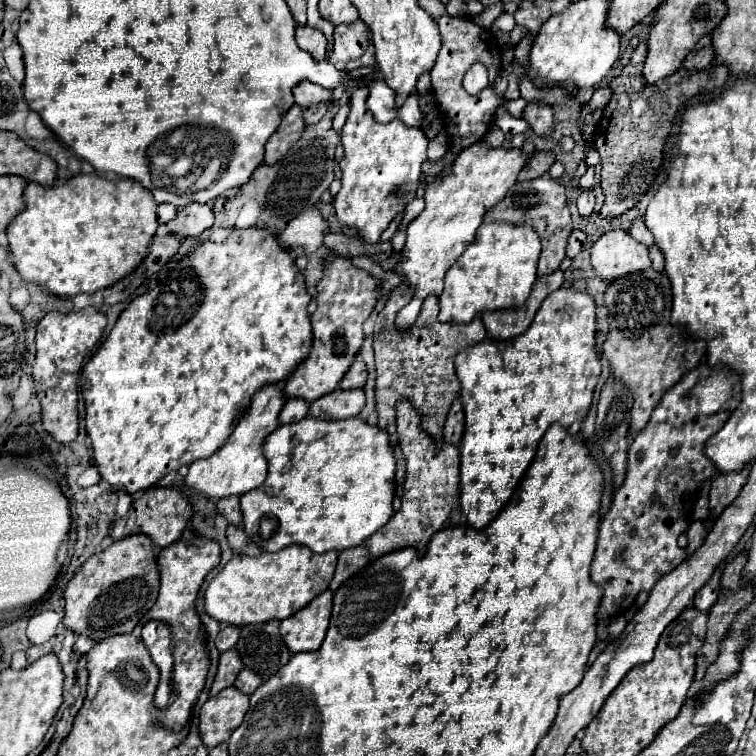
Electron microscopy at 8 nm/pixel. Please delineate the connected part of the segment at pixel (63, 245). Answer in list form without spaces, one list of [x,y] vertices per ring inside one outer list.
[[[75,175],[63,185],[43,187],[29,183],[25,189],[27,209],[19,213],[7,227],[9,251],[19,275],[53,295],[75,297],[79,293],[95,293],[105,287],[113,287],[117,281],[133,273],[147,257],[151,239],[159,227],[157,203],[139,181],[117,179],[109,181],[103,175]]]

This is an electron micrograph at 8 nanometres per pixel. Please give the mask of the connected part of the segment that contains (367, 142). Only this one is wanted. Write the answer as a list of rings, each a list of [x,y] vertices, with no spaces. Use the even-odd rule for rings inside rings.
[[[359,87],[351,95],[351,111],[347,117],[347,123],[341,133],[343,143],[343,159],[341,159],[341,189],[337,197],[333,199],[335,215],[343,225],[351,225],[359,229],[359,235],[367,243],[377,243],[379,235],[387,229],[387,225],[405,211],[407,203],[415,199],[419,177],[421,177],[421,165],[427,161],[427,137],[423,129],[419,127],[407,127],[403,121],[395,119],[391,123],[379,123],[375,121],[373,113],[367,109],[367,89]]]

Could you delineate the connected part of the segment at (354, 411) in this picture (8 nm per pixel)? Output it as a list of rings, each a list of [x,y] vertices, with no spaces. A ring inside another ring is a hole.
[[[335,389],[333,393],[313,401],[309,415],[317,419],[327,419],[327,421],[355,417],[365,407],[363,395],[365,395],[363,389],[349,389],[349,391]]]

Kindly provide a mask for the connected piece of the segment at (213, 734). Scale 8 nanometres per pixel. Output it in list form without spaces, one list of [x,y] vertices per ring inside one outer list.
[[[237,687],[223,689],[217,697],[211,697],[201,707],[201,739],[213,749],[219,743],[229,741],[231,733],[243,723],[249,709],[249,695],[241,693]]]

